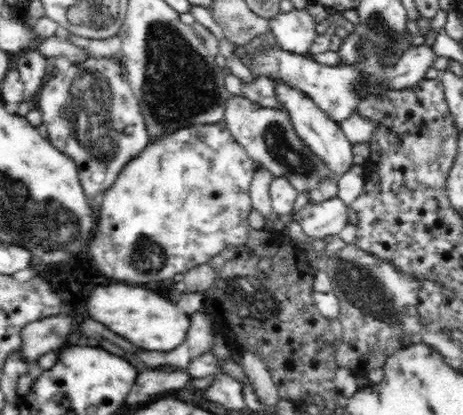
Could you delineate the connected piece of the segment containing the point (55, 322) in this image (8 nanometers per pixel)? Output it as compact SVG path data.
M63 312L29 323L21 331L21 346L16 354L27 363L37 361L44 353L58 351L69 344L67 337L72 331L74 318Z

